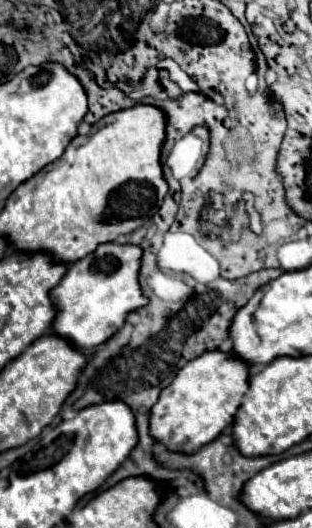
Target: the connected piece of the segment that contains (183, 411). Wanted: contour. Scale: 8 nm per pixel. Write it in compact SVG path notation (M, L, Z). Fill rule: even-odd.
M219 349L205 351L203 355L189 361L177 373L173 383L161 391L161 397L159 397L157 405L153 405L153 409L151 409L149 431L153 433L153 437L159 443L169 447L171 451L195 453L201 445L207 445L209 441L217 439L233 423L235 411L241 405L241 397L245 397L247 391L249 391L249 363L245 363L243 359L235 357L229 351L219 351Z

